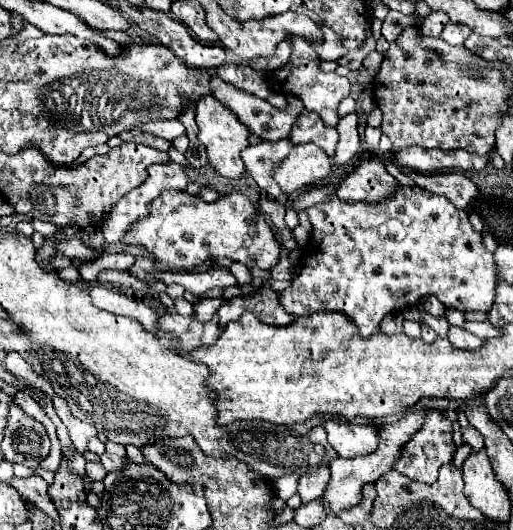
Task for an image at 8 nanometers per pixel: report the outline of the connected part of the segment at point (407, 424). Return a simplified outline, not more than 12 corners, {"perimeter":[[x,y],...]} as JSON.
{"perimeter":[[423,410],[379,426],[379,446],[335,458],[323,496],[337,514],[359,502],[363,484],[393,470]]}

